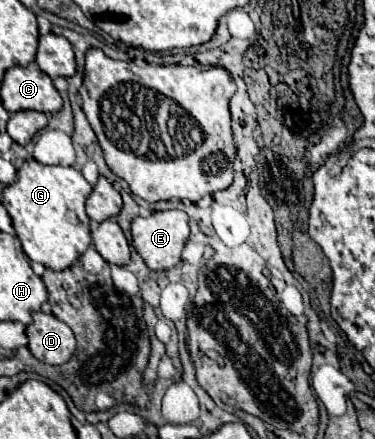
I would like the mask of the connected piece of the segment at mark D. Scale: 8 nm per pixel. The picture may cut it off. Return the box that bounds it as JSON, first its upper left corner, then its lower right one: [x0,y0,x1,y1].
[26,312,76,364]

